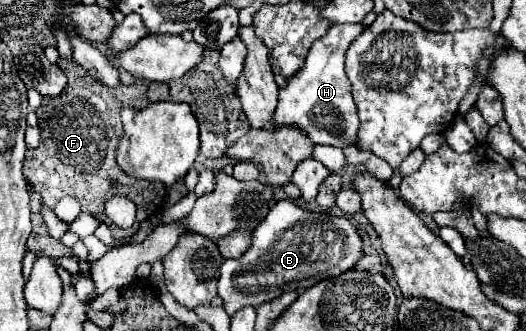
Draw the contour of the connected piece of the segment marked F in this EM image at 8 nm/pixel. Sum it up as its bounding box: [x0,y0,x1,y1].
[23,59,165,219]

